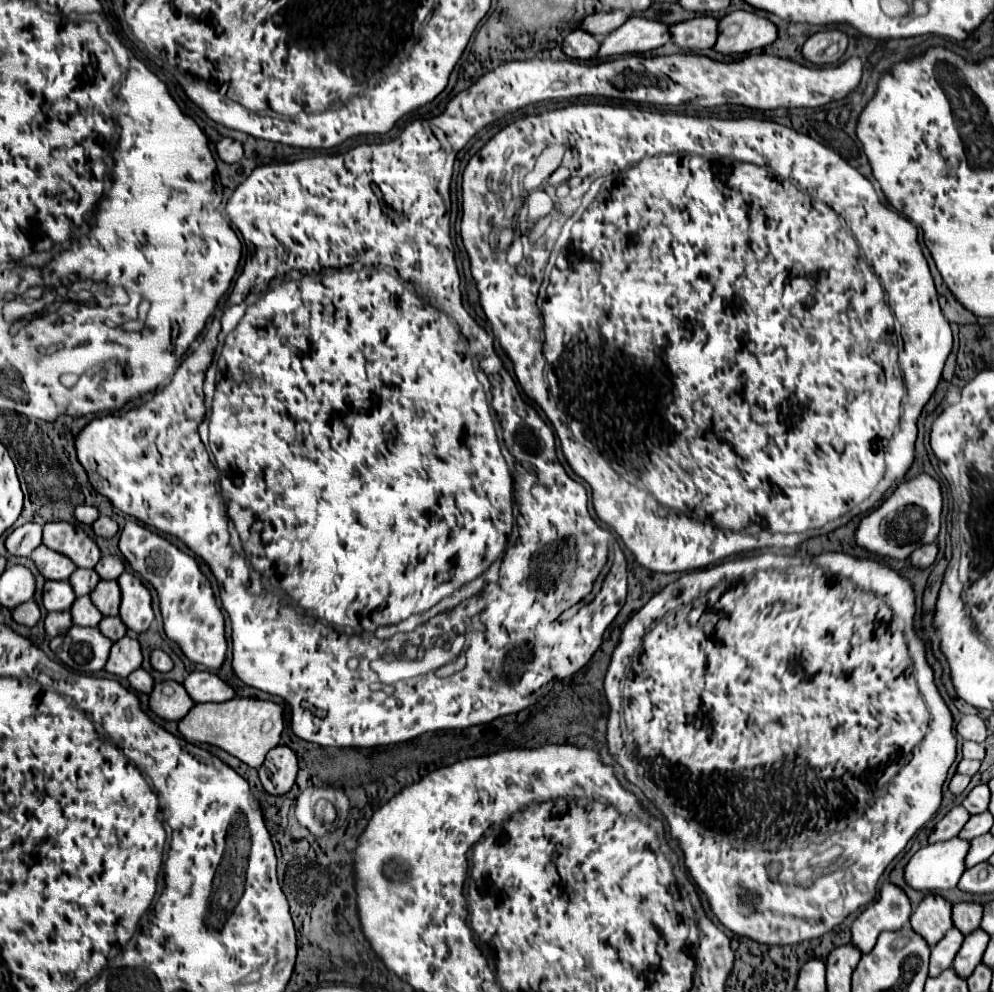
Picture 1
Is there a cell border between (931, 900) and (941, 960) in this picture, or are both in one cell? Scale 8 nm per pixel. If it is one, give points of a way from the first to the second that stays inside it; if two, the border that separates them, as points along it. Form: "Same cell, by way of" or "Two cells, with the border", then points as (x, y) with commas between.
Two cells, with the border (931, 947), (934, 947), (953, 926)

